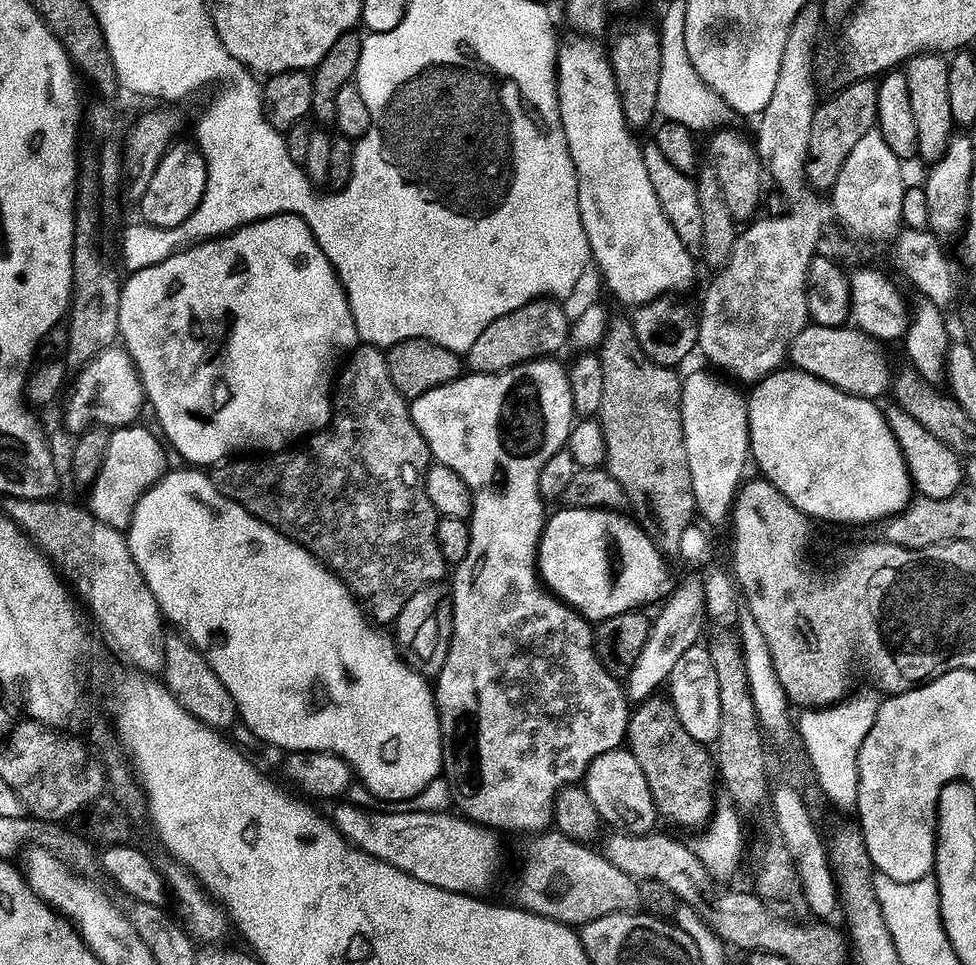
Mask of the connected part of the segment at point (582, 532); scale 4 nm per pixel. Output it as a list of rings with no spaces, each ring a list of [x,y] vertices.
[[[558,508],[553,516],[551,513],[545,519],[540,546],[536,550],[538,575],[557,600],[585,616],[589,622],[599,622],[614,618],[614,614],[647,608],[655,600],[663,601],[672,592],[674,584],[668,581],[669,561],[635,519],[627,520],[623,511],[605,508]]]

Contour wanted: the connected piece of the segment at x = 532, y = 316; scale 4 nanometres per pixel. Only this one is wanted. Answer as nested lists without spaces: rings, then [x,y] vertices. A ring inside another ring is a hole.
[[[539,298],[532,300],[520,309],[512,310],[508,314],[495,318],[478,335],[474,344],[466,353],[466,364],[472,372],[505,372],[514,366],[524,364],[527,360],[538,360],[541,358],[552,358],[557,355],[556,351],[570,340],[570,316],[564,313],[565,306],[552,298]]]

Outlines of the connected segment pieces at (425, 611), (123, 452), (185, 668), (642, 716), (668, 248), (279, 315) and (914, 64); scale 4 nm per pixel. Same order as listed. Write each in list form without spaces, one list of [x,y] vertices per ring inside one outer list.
[[[442,584],[428,585],[413,594],[394,621],[394,639],[401,659],[405,660],[416,672],[426,678],[434,678],[445,665],[446,654],[453,632],[453,606],[449,589]]]
[[[141,424],[123,426],[109,433],[102,466],[89,490],[87,509],[100,522],[127,531],[138,501],[164,476],[169,469],[165,445]]]
[[[165,635],[162,683],[186,711],[194,714],[194,718],[198,718],[202,723],[209,724],[211,728],[228,730],[224,728],[237,723],[236,703],[234,698],[230,698],[230,690],[222,686],[222,678],[214,674],[204,655],[193,644],[188,643],[183,635]]]
[[[653,694],[643,703],[637,703],[628,718],[628,734],[626,747],[638,758],[638,766],[642,766],[642,774],[646,774],[646,782],[650,786],[650,794],[656,803],[657,813],[676,824],[690,828],[707,825],[714,813],[714,799],[712,800],[712,778],[714,782],[714,756],[705,745],[686,734],[686,730],[676,717],[672,709],[671,699],[663,695]]]
[[[576,38],[569,44],[561,43],[556,53],[556,96],[560,100],[560,124],[564,127],[570,158],[576,164],[576,181],[578,182],[578,210],[580,211],[580,221],[585,227],[586,238],[589,240],[589,250],[594,264],[600,267],[600,272],[604,275],[604,280],[608,283],[608,288],[621,300],[629,306],[637,306],[650,303],[651,300],[663,297],[665,294],[675,293],[675,288],[684,288],[692,280],[692,256],[689,245],[678,238],[674,226],[669,222],[668,216],[662,210],[658,202],[658,194],[654,194],[654,186],[650,186],[650,174],[646,174],[646,162],[644,161],[644,149],[641,141],[636,141],[633,129],[629,128],[626,118],[623,114],[622,102],[616,89],[616,79],[612,73],[612,61],[607,53],[596,45],[596,42],[590,38]]]
[[[278,214],[256,220],[252,224],[242,224],[224,236],[189,244],[177,250],[170,258],[131,273],[121,285],[119,328],[122,344],[136,366],[150,410],[152,406],[152,412],[164,431],[163,439],[174,450],[178,450],[184,461],[192,466],[215,466],[225,458],[239,453],[236,451],[244,447],[257,448],[257,453],[260,454],[271,454],[287,449],[301,438],[327,428],[332,419],[334,377],[337,375],[338,365],[342,357],[351,353],[358,344],[355,320],[344,287],[336,277],[332,263],[318,246],[308,223],[294,214]]]
[[[935,51],[917,52],[903,65],[906,87],[910,96],[911,113],[914,114],[917,131],[919,159],[931,166],[946,154],[946,146],[954,135],[954,123],[950,114],[949,83],[947,82],[949,61]]]

